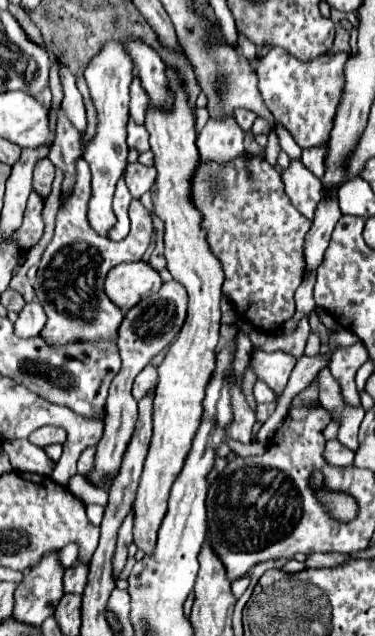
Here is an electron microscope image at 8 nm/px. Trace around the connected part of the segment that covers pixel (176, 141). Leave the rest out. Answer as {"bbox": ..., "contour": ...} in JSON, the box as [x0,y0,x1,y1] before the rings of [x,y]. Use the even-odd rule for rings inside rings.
{"bbox":[134,70,224,554],"contour":[[[168,70],[170,88],[176,94],[174,110],[160,112],[150,108],[146,114],[146,128],[150,132],[150,146],[154,152],[154,168],[158,170],[158,178],[150,190],[154,200],[154,212],[166,222],[166,260],[168,270],[176,282],[180,282],[188,290],[188,318],[166,352],[164,362],[158,366],[158,386],[154,396],[154,434],[150,440],[150,450],[144,462],[142,480],[138,486],[138,496],[134,502],[134,542],[146,554],[154,552],[158,528],[166,514],[170,488],[180,474],[186,454],[190,452],[192,438],[198,430],[198,422],[202,416],[202,398],[206,384],[212,376],[216,362],[216,344],[218,344],[218,328],[220,328],[220,300],[222,300],[222,282],[224,272],[218,258],[212,254],[206,242],[206,230],[202,230],[202,212],[194,206],[190,186],[200,164],[200,154],[196,148],[196,130],[194,130],[194,114],[188,106],[186,92],[178,82],[178,74]]]}

